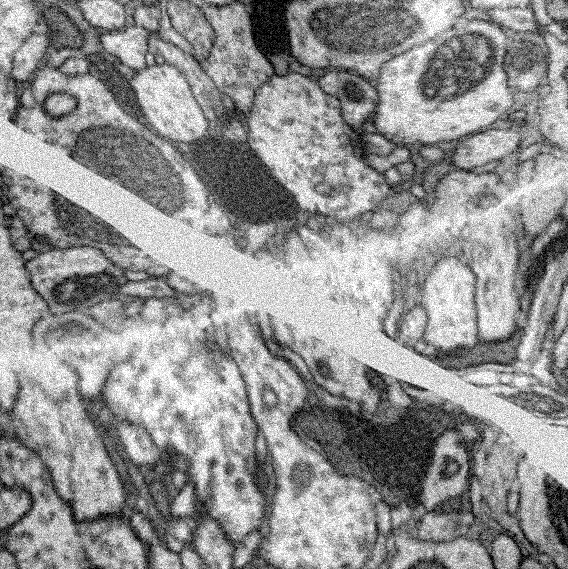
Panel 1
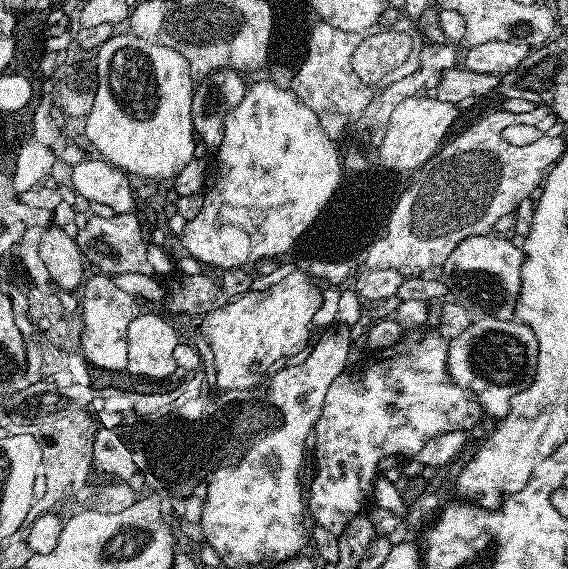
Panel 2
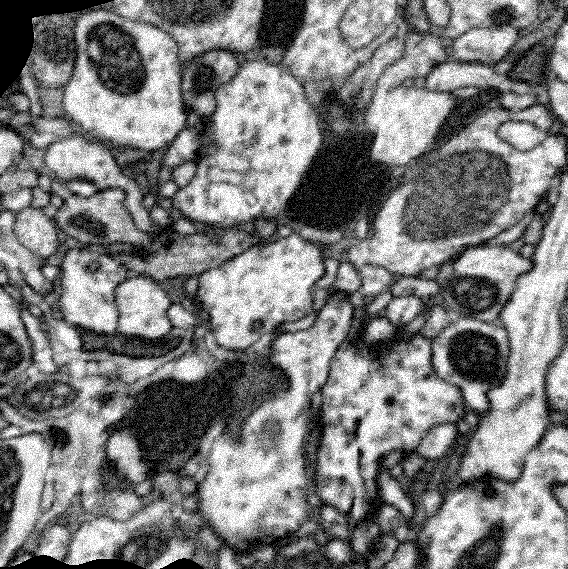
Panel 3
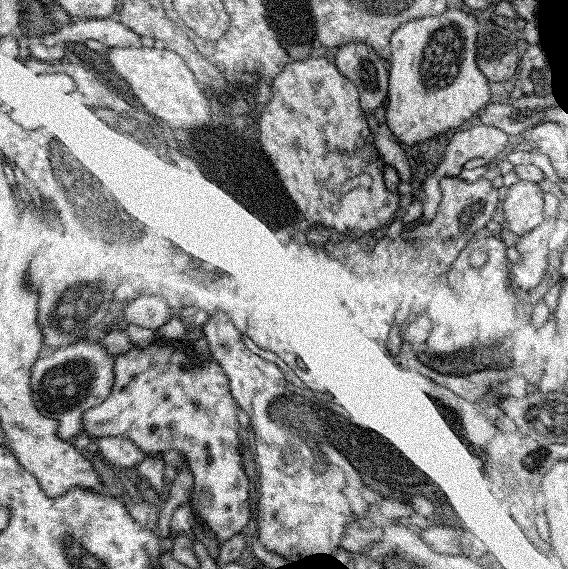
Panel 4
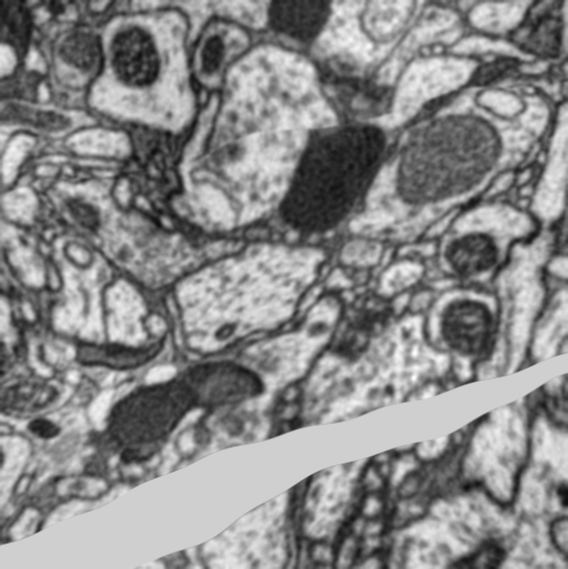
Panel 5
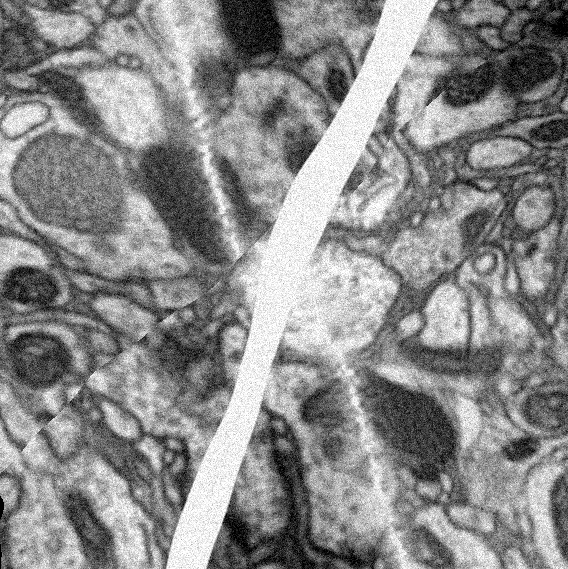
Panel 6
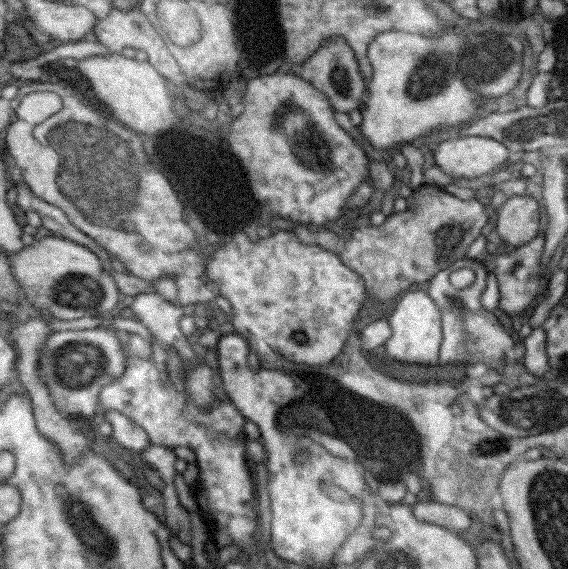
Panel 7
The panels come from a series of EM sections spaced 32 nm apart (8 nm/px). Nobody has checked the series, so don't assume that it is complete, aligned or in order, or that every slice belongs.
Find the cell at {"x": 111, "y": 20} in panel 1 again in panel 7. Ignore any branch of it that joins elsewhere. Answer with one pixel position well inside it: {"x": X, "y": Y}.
{"x": 65, "y": 24}

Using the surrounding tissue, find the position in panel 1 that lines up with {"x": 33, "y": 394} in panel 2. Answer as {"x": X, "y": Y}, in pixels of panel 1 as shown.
{"x": 548, "y": 395}

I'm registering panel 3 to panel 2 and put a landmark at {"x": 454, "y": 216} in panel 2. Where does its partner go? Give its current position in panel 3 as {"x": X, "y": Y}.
{"x": 453, "y": 221}

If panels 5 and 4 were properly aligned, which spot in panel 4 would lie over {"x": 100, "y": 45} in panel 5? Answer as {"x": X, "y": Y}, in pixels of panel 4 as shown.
{"x": 472, "y": 42}

